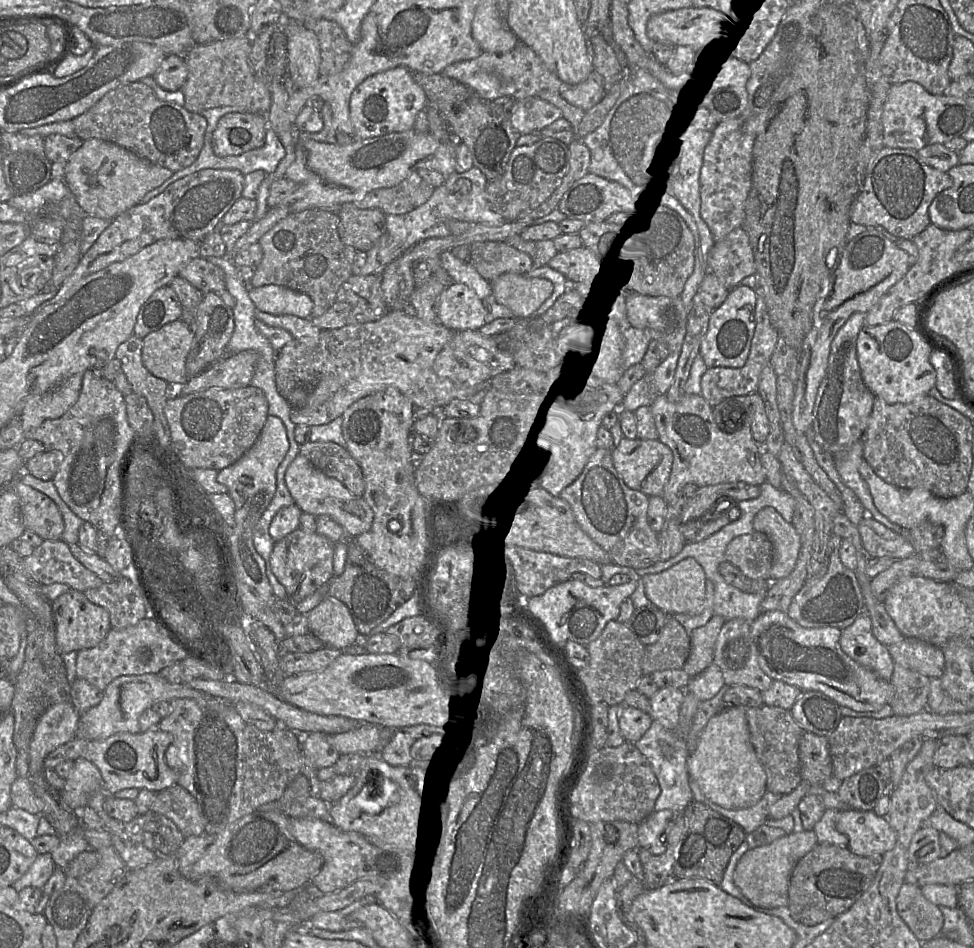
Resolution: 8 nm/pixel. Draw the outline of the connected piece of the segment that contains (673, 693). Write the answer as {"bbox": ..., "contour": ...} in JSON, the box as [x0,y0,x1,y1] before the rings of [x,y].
{"bbox":[649,688,685,729],"contour":[[[660,688],[649,698],[650,716],[667,729],[674,729],[678,724],[679,711],[685,689]]]}

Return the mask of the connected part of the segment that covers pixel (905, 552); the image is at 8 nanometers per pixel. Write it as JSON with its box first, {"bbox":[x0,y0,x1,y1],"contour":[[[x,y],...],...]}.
{"bbox":[857,509,916,558],"contour":[[[866,509],[864,519],[857,525],[863,547],[871,558],[909,558],[916,554],[912,544],[900,534],[892,531],[872,518]]]}

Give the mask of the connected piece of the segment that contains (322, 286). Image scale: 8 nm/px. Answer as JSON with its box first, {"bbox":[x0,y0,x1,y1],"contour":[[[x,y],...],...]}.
{"bbox":[251,209,357,319],"contour":[[[307,209],[290,213],[275,224],[258,241],[263,247],[263,258],[251,279],[255,288],[264,285],[280,285],[308,295],[313,301],[310,319],[323,315],[335,302],[337,291],[352,275],[352,265],[357,251],[345,245],[338,234],[339,215],[322,209]]]}

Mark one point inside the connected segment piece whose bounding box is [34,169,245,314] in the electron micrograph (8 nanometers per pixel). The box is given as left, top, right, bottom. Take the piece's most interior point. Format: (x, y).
(192, 207)

